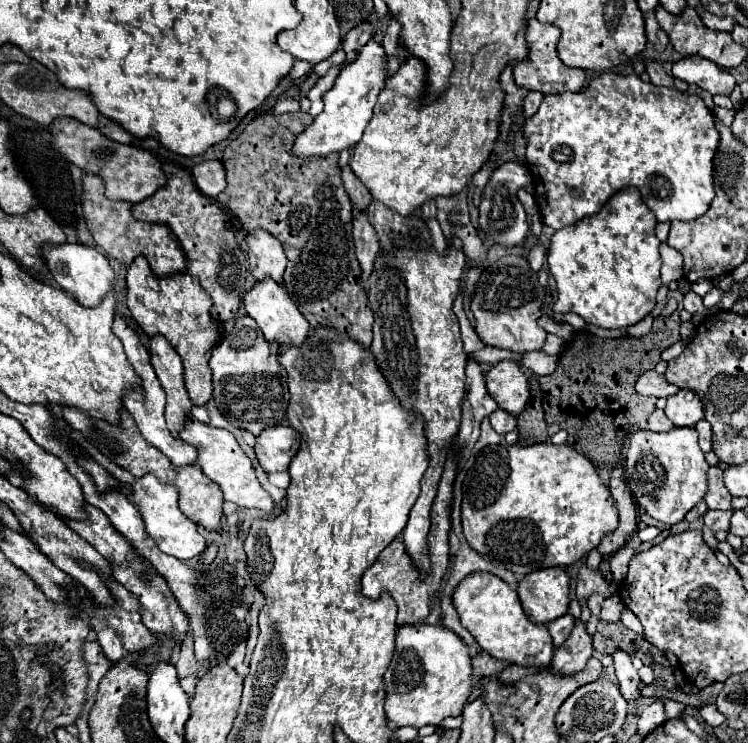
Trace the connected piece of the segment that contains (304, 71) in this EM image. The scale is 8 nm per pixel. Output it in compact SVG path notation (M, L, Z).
M296 61L294 67L292 67L292 71L288 73L288 79L294 81L294 79L298 79L298 77L304 77L304 75L308 75L312 69L314 69L312 63L308 63L308 61Z

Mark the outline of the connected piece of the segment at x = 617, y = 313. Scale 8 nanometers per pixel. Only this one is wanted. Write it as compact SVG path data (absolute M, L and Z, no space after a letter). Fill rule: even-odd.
M634 187L618 191L608 199L600 213L582 219L580 223L560 229L554 233L548 249L548 267L558 283L558 301L554 303L554 313L576 313L586 323L604 329L622 329L644 319L656 305L656 293L662 285L660 281L660 241L654 235L656 217L650 213L640 193Z

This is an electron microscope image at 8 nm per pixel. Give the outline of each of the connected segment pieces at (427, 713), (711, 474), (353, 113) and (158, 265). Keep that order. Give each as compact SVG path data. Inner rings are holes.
M412 623L398 627L396 649L384 673L386 703L384 713L396 727L438 725L446 717L456 717L470 695L472 667L466 643L444 625Z
M710 467L706 477L708 477L708 493L704 495L704 501L708 505L708 509L730 509L730 499L732 495L728 493L728 489L724 487L722 481L722 469L720 467Z
M376 41L366 43L354 61L346 63L340 69L340 75L336 77L336 83L330 91L324 93L324 111L314 119L312 125L308 125L300 137L296 137L294 153L300 159L306 159L310 155L330 155L340 153L342 149L354 147L366 129L366 125L372 119L372 111L376 105L376 99L380 91L384 89L388 79L388 65L386 65L386 53L384 47Z
M96 175L82 177L82 213L86 219L86 227L92 233L96 245L104 249L108 257L124 265L130 265L138 255L144 255L156 277L170 277L182 271L186 267L186 257L180 255L182 249L178 241L172 237L170 229L164 225L152 225L152 223L138 221L132 217L130 209L132 209L130 203L106 199L102 179L98 179Z

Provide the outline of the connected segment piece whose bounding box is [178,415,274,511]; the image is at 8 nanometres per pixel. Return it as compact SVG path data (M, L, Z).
M188 415L188 421L184 423L184 429L178 435L180 435L182 441L186 441L186 443L190 443L190 445L194 445L198 449L198 465L202 467L202 471L214 483L218 483L218 487L222 489L226 501L232 501L232 503L236 503L240 507L256 507L256 509L262 509L262 511L272 511L274 509L272 497L258 483L248 455L240 449L240 445L236 443L236 439L234 439L234 435L230 431L210 427L206 423L196 421L192 415Z

